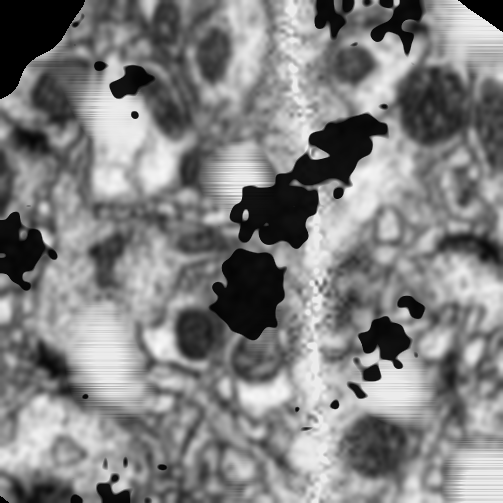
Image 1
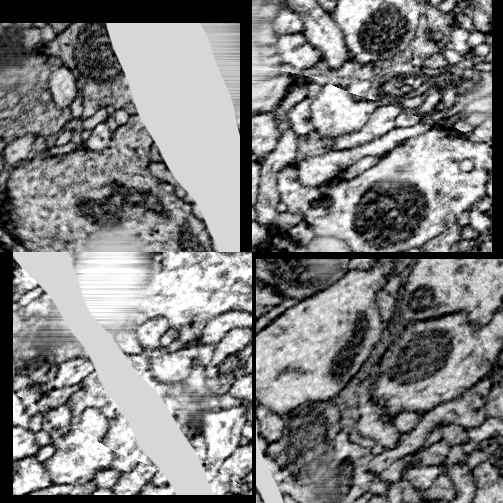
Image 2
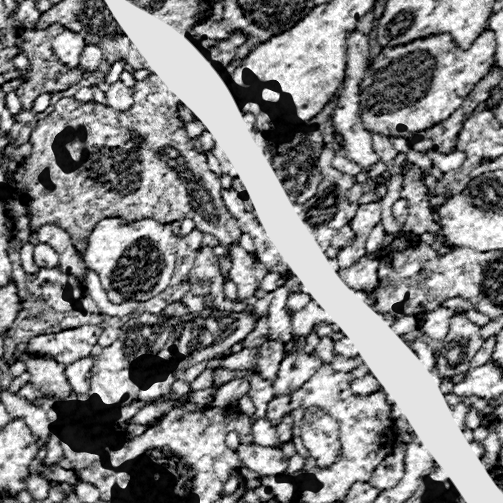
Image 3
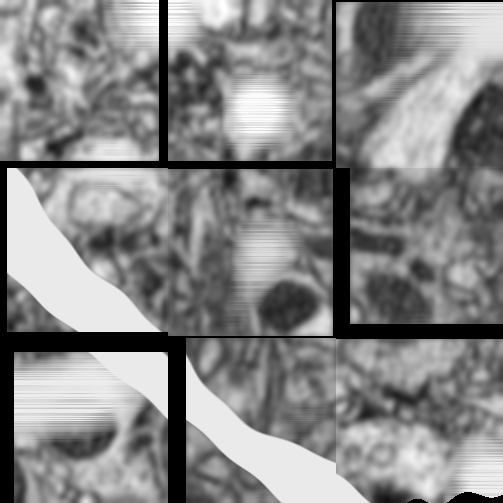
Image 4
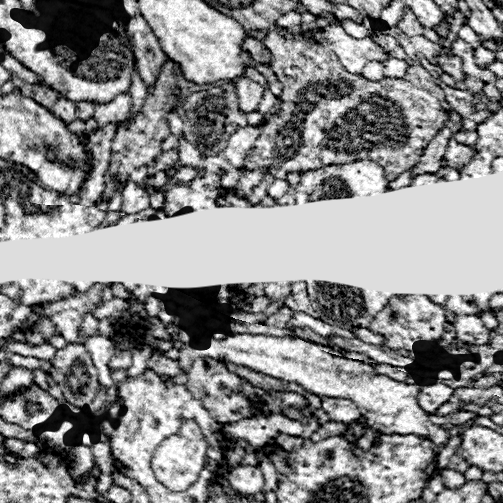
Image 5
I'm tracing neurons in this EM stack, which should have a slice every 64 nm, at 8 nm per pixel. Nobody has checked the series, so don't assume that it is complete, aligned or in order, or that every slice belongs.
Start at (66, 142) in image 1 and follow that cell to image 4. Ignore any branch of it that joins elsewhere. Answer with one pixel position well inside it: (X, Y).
(392, 274)

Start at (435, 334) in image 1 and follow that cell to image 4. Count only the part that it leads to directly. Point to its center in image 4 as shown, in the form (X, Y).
(101, 268)

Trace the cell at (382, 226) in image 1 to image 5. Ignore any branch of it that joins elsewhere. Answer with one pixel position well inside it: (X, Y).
(165, 366)

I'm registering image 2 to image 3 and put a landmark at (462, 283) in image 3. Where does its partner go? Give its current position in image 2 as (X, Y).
(243, 286)

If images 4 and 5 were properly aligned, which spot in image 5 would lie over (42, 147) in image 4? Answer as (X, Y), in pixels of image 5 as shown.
(113, 478)

